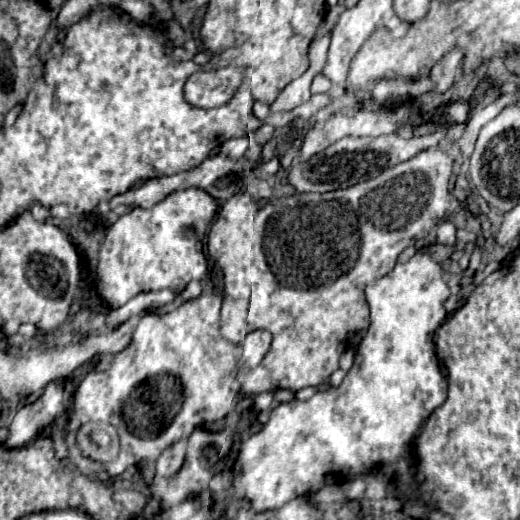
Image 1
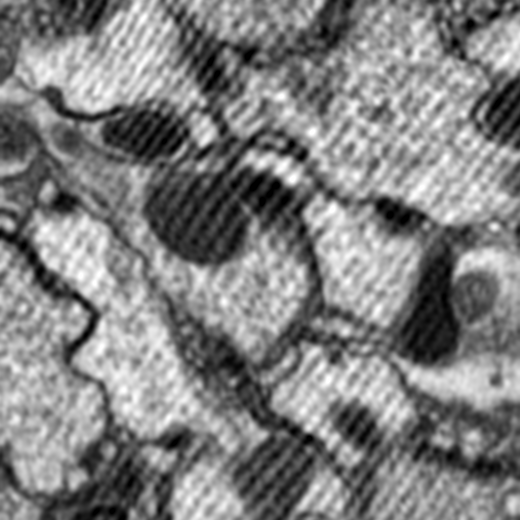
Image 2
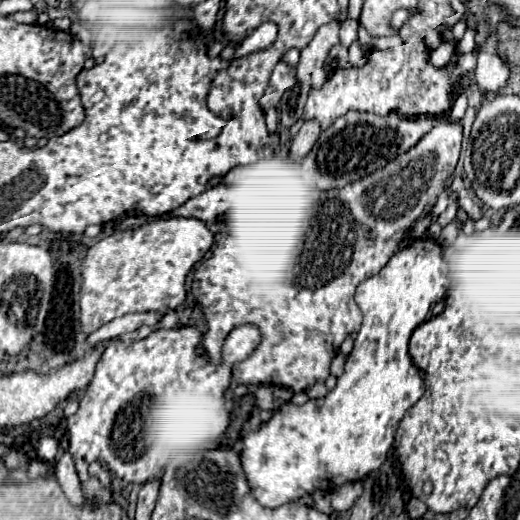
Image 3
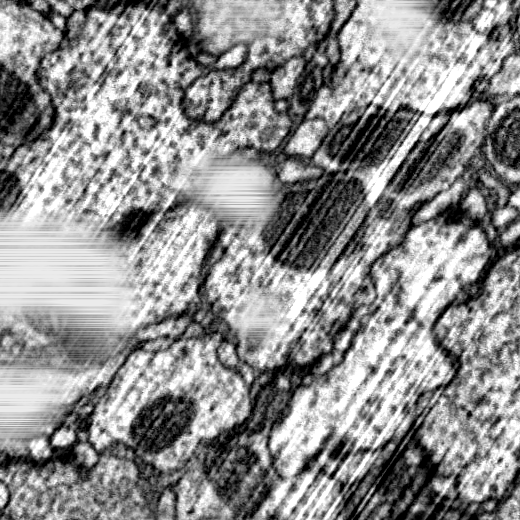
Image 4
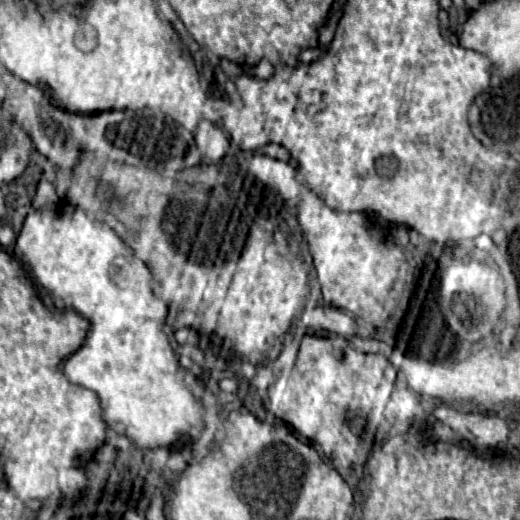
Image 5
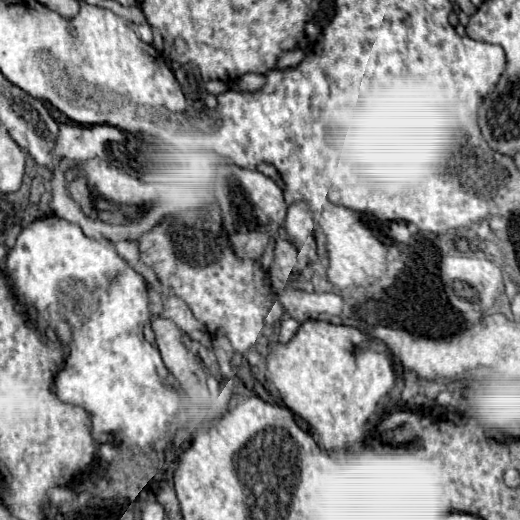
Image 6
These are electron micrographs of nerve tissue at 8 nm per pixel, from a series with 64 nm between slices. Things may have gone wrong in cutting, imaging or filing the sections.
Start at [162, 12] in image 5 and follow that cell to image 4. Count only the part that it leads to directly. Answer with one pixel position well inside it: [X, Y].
[344, 4]

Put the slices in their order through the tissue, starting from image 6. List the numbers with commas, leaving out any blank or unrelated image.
6, 5, 2, 4, 3, 1

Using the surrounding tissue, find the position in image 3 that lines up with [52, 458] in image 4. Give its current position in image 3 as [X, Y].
[39, 471]

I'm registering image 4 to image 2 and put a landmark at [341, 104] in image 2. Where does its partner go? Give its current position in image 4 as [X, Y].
[184, 115]

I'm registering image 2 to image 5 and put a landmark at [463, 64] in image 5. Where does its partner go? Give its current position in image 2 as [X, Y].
[466, 73]

